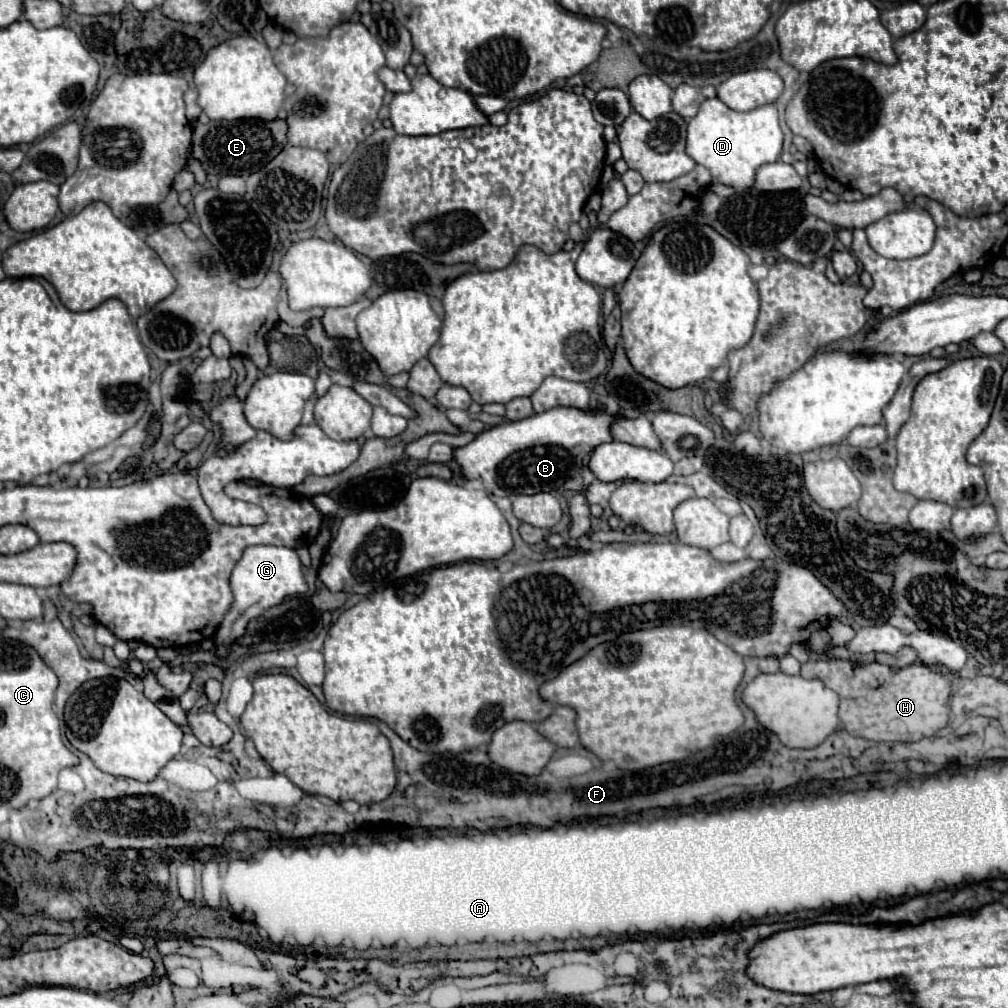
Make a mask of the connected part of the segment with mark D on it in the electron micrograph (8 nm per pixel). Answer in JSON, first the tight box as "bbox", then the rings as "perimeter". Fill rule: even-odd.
{"bbox":[686,99,784,189],"perimeter":[[[706,99],[700,105],[698,115],[688,123],[686,153],[696,163],[704,165],[716,183],[746,189],[754,185],[758,167],[780,159],[782,141],[784,133],[774,105],[762,105],[760,109],[738,113],[728,109],[720,99]]]}

